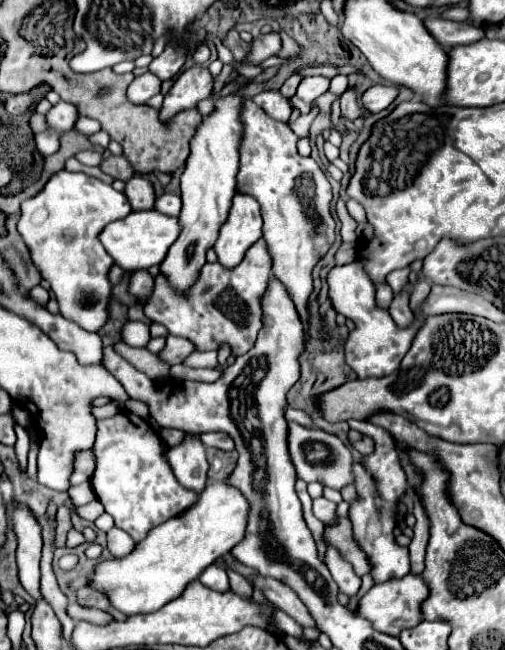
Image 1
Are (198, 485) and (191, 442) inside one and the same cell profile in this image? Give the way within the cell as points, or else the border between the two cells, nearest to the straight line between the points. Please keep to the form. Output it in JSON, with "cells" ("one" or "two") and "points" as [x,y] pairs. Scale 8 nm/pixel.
{"cells":"one","points":[[187,480]]}

